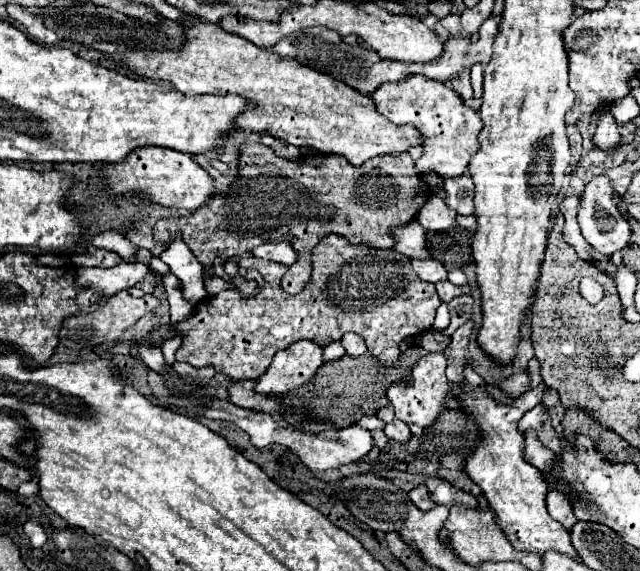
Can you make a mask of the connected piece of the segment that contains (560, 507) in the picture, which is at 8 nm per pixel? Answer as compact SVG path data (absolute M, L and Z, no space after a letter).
M550 490L546 496L546 508L548 514L558 520L566 530L570 530L578 520L572 514L572 504L568 502L568 496L562 490Z

